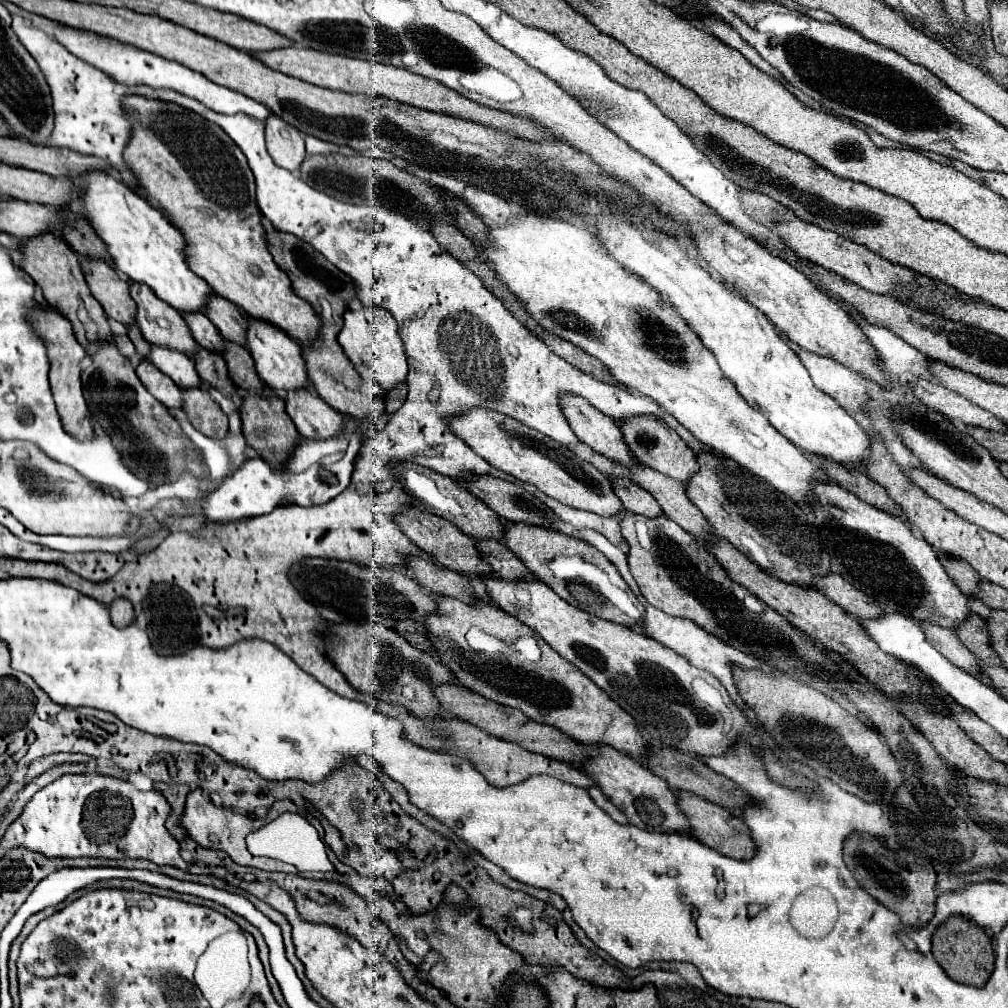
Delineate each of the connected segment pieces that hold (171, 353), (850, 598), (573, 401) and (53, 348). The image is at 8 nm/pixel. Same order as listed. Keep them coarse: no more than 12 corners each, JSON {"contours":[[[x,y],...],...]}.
{"contours":[[[150,343],[148,359],[180,387],[200,385],[184,353]],[[838,573],[814,577],[814,587],[854,617],[878,615],[876,601]],[[584,397],[560,403],[580,441],[624,467],[636,463],[614,419]],[[36,305],[52,395],[66,431],[86,439],[82,397],[86,351],[58,309]]]}

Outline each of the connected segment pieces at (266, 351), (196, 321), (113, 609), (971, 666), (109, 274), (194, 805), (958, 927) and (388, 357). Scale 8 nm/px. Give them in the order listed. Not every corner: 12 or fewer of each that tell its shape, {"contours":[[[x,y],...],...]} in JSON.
{"contours":[[[244,315],[258,377],[310,389],[302,351],[280,327]],[[200,311],[182,313],[196,343],[218,353],[222,337]],[[124,597],[114,599],[110,617],[116,625],[134,619],[134,607]],[[924,623],[922,631],[948,661],[980,677],[974,657],[954,631]],[[82,255],[82,273],[106,315],[130,325],[136,303],[104,259]],[[202,789],[188,793],[180,825],[198,845],[220,849],[238,865],[260,867],[246,835],[282,811],[284,799],[264,819],[216,807]],[[948,917],[932,955],[958,983],[982,987],[992,939],[966,917]],[[346,311],[338,343],[362,381],[384,393],[406,381],[394,317]]]}

